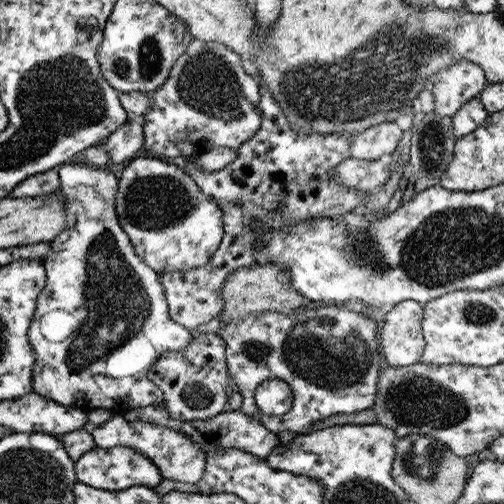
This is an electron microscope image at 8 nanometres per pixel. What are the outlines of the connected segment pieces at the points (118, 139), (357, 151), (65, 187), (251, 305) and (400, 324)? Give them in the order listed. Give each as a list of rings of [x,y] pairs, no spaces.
[[[130,115],[128,122],[110,134],[104,141],[110,156],[109,164],[120,164],[131,160],[140,152],[144,144],[143,120],[138,115]]]
[[[383,122],[369,129],[355,133],[350,141],[350,158],[360,160],[379,160],[384,154],[396,150],[404,132],[395,122]]]
[[[66,162],[57,167],[59,174],[62,196],[64,196],[64,208],[66,208],[66,228],[51,241],[50,251],[44,256],[42,261],[46,272],[46,285],[39,292],[35,314],[33,315],[30,328],[28,330],[28,340],[34,349],[34,369],[32,391],[54,400],[67,407],[78,407],[84,412],[89,413],[98,408],[106,408],[113,411],[114,414],[122,414],[134,408],[150,406],[165,402],[164,393],[160,387],[157,387],[149,380],[149,369],[154,365],[156,359],[166,351],[180,351],[185,349],[192,339],[192,333],[181,324],[174,322],[170,317],[169,305],[165,296],[164,287],[160,283],[160,274],[149,268],[136,255],[130,237],[126,235],[124,229],[120,227],[118,213],[116,212],[116,192],[118,192],[118,179],[114,173],[105,168],[90,167],[78,163]]]
[[[256,264],[234,271],[224,281],[219,296],[223,301],[223,312],[220,315],[223,318],[232,318],[232,320],[266,312],[294,314],[297,308],[309,304],[303,296],[300,296],[292,288],[289,273],[286,273],[279,265],[274,264]]]
[[[403,301],[380,312],[383,359],[389,367],[410,367],[422,357],[425,347],[423,332],[423,305]]]

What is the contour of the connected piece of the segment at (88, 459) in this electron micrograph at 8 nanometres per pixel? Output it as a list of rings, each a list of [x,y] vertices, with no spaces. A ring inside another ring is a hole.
[[[115,446],[112,448],[94,447],[75,461],[75,474],[77,482],[87,484],[92,488],[109,491],[119,491],[132,486],[148,486],[156,488],[162,482],[162,473],[158,465],[136,451],[134,447]]]

